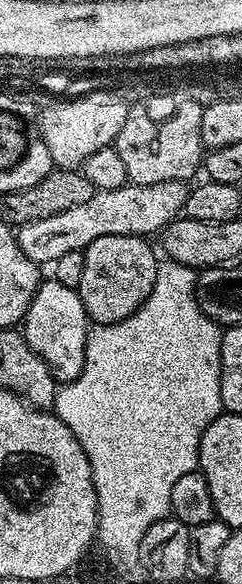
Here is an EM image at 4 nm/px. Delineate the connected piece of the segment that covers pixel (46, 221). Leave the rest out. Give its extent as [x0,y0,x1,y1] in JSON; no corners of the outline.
[17,182,187,265]

